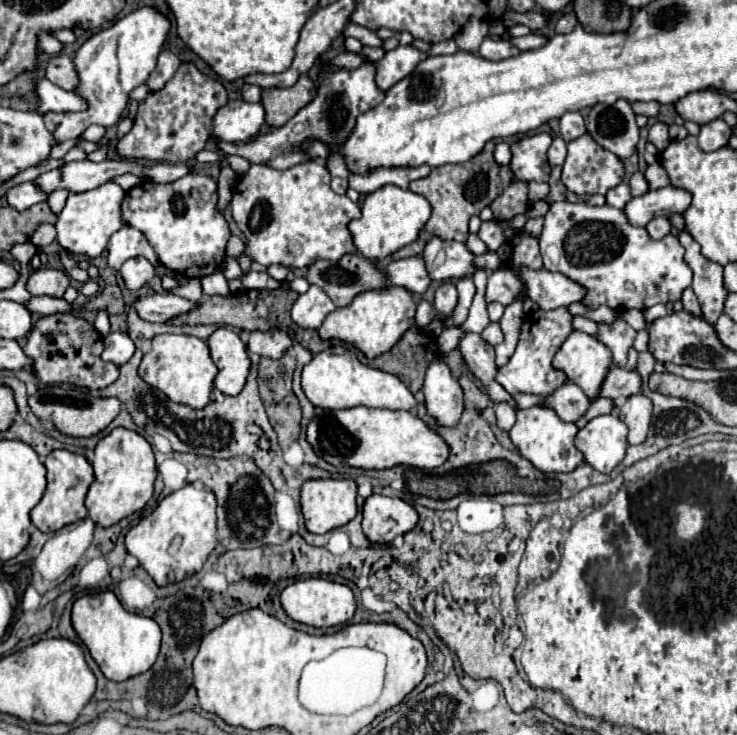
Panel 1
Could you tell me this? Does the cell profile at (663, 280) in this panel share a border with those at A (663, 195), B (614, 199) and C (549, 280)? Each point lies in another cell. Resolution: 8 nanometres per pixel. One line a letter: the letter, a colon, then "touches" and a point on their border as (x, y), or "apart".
A: touches (630, 221)
B: touches (613, 206)
C: touches (571, 280)

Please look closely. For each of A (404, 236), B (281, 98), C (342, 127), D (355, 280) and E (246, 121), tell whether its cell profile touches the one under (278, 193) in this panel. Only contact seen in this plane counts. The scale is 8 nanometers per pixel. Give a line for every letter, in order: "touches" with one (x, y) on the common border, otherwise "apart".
A: touches (351, 234)
B: apart
C: touches (279, 169)
D: touches (332, 259)
E: apart

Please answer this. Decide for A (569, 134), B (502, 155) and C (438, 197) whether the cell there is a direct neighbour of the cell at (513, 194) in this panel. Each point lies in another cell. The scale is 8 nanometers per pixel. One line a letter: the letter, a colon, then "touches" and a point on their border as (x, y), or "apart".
A: apart
B: apart
C: touches (501, 193)

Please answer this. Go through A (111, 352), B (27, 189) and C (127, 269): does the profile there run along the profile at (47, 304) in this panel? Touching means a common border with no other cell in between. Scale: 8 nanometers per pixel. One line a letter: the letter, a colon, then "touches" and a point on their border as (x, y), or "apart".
A: apart
B: apart
C: apart

